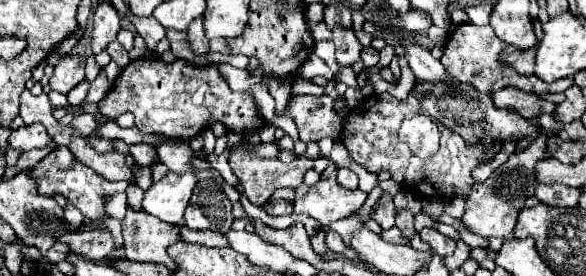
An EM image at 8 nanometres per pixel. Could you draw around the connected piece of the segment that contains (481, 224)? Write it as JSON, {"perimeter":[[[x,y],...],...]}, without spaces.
{"perimeter":[[[540,135],[521,154],[511,154],[511,158],[499,170],[495,170],[489,180],[485,180],[481,184],[473,184],[471,194],[465,198],[465,214],[461,216],[461,222],[469,232],[473,232],[481,238],[491,238],[491,236],[513,238],[517,214],[525,206],[525,198],[533,196],[533,190],[537,186],[535,164],[545,154],[545,142],[547,142],[545,135]]]}

